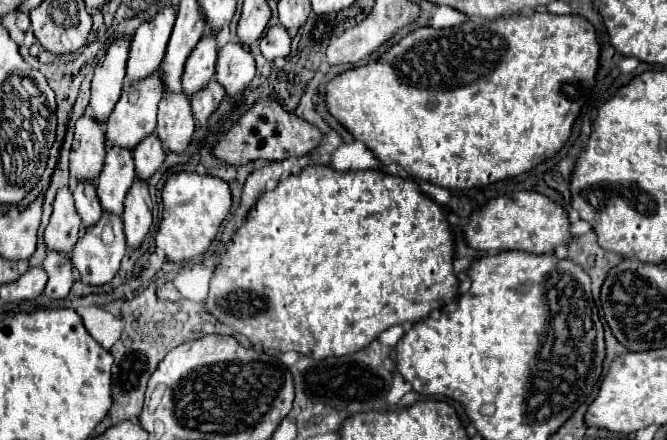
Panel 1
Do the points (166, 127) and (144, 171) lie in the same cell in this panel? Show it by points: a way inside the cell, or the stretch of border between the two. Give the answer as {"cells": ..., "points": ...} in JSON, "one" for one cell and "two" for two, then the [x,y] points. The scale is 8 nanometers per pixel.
{"cells":"two","points":[[155,132],[157,132],[159,139],[162,141],[162,144],[164,145],[164,148],[167,151]]}

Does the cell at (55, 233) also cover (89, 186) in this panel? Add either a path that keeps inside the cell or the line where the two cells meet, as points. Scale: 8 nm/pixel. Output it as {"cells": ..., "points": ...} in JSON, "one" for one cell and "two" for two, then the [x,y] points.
{"cells":"two","points":[[71,185],[71,190],[74,197],[74,204],[77,206],[77,211],[81,216],[84,228]]}

